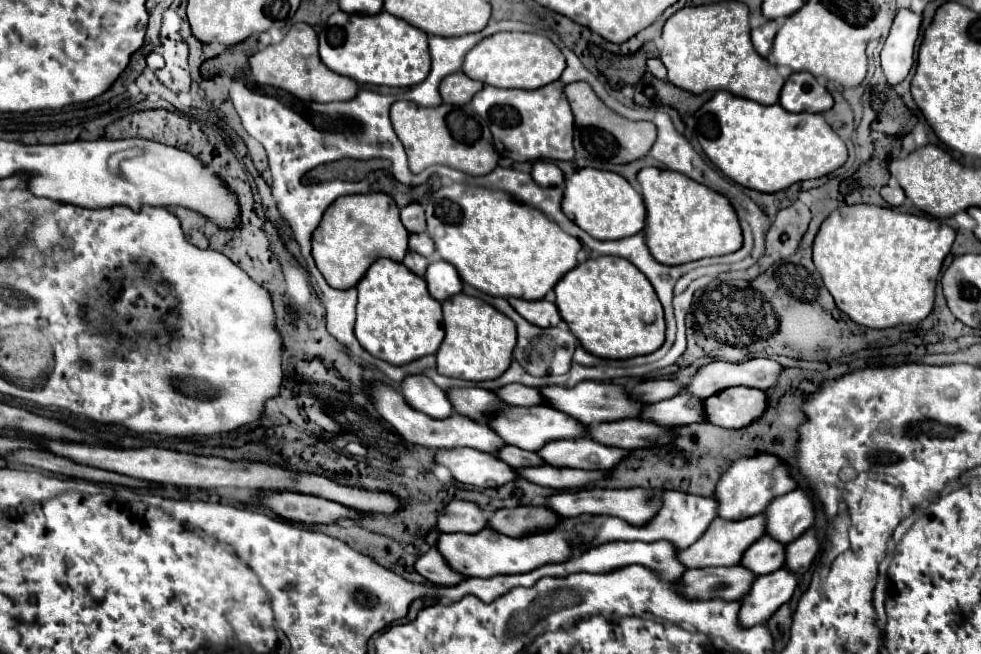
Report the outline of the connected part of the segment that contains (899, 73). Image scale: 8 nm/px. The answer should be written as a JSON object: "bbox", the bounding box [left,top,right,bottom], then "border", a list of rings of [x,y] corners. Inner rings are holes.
{"bbox":[881,9,921,85],"border":[[[899,9],[891,33],[881,51],[881,67],[889,85],[901,83],[913,65],[913,47],[921,29],[921,15]]]}

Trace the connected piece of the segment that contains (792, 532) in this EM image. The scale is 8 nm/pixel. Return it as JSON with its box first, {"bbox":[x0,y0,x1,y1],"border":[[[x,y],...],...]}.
{"bbox":[763,489,813,545],"border":[[[803,489],[773,499],[763,511],[765,535],[787,545],[801,537],[813,523],[813,501]]]}

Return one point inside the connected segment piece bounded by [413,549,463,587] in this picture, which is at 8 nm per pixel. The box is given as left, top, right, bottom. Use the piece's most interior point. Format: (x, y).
(430, 565)

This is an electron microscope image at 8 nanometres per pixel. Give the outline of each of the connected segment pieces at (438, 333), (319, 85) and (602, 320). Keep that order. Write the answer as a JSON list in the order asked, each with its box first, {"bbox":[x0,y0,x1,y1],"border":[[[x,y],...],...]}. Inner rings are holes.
[{"bbox":[355,259,443,365],"border":[[[377,259],[357,283],[357,291],[355,335],[373,357],[385,359],[393,365],[405,365],[439,349],[443,341],[441,303],[429,295],[423,277],[397,261]]]},{"bbox":[251,23,359,103],"border":[[[295,23],[285,39],[277,45],[269,45],[261,51],[257,51],[251,59],[251,71],[257,83],[261,85],[273,85],[279,89],[289,91],[291,95],[299,97],[301,101],[315,101],[315,103],[331,103],[331,101],[349,101],[357,95],[359,85],[343,75],[337,75],[329,71],[317,53],[317,35],[311,25],[307,23]]]},{"bbox":[555,257,665,360],"border":[[[597,257],[571,269],[555,285],[563,321],[579,343],[603,359],[623,360],[657,351],[665,341],[663,307],[649,279],[623,257]]]}]

